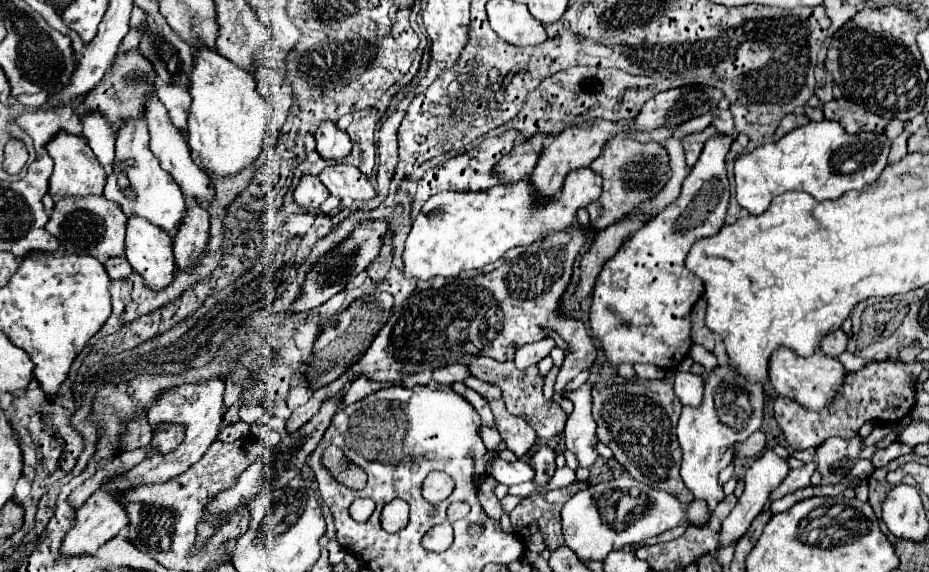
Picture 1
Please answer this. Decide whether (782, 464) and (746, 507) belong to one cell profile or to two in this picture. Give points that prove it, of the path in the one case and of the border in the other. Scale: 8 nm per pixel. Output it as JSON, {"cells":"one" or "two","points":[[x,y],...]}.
{"cells":"one","points":[[757,480]]}

